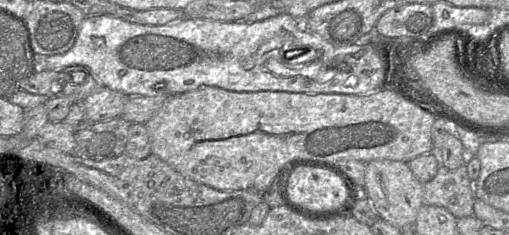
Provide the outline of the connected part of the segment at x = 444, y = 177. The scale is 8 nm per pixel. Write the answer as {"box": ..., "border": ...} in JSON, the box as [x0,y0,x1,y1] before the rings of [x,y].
{"box":[423,163,475,219],"border":[[[466,163],[454,170],[440,166],[435,177],[423,183],[423,205],[444,207],[457,219],[474,215],[475,199]]]}

